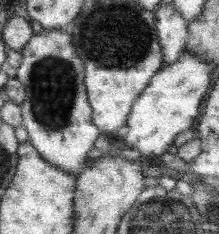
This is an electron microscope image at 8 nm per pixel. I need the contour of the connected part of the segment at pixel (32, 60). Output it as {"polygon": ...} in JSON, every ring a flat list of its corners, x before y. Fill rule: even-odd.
{"polygon":[[43,30,26,45,24,59,16,77,27,87,26,102,22,105,28,141,52,165,74,174,76,177,88,167,88,153,103,131,92,121,92,107,88,101,85,84,87,65,76,53,69,32]]}

